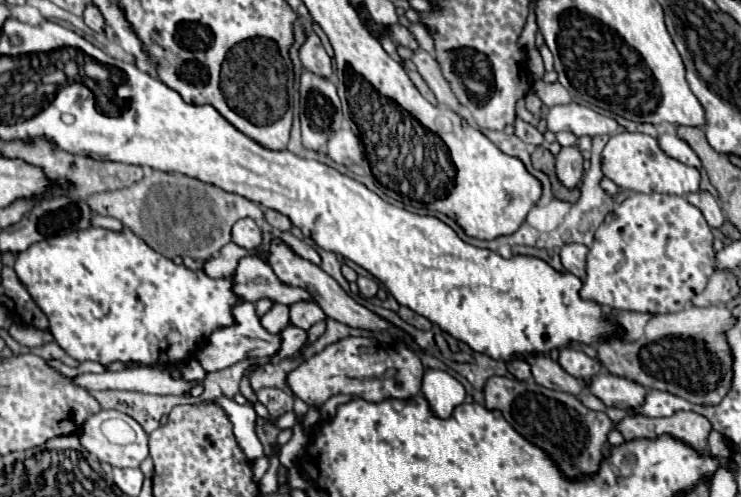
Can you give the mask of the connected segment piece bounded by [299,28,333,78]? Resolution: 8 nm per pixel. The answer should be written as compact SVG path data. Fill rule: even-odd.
M307 28L307 42L303 44L299 56L301 56L301 62L305 66L305 70L317 74L317 76L323 76L323 78L331 78L333 76L333 68L331 68L331 58L329 54L325 52L319 36Z

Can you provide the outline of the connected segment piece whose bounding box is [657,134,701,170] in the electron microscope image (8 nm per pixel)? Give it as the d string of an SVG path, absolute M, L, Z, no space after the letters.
M663 134L657 138L659 140L659 146L663 148L663 152L687 166L695 166L697 170L701 170L701 160L697 158L697 154L693 152L693 148L681 140L677 134Z

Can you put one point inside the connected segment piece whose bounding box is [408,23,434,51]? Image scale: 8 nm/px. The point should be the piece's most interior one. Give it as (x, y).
(424, 40)

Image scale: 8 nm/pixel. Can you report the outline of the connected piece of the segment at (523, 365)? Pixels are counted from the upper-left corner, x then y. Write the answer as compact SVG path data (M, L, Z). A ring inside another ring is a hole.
M513 360L513 362L509 362L509 372L517 380L529 380L531 378L531 366L525 360Z

